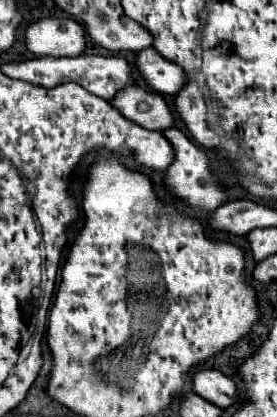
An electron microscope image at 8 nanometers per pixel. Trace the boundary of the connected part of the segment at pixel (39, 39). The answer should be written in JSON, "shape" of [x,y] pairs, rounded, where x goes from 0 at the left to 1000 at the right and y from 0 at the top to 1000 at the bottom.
{"shape":[[[148,43],[97,62],[90,106],[105,125],[134,134],[264,134],[256,125],[307,125],[314,77],[307,62],[271,53],[264,43]]]}

